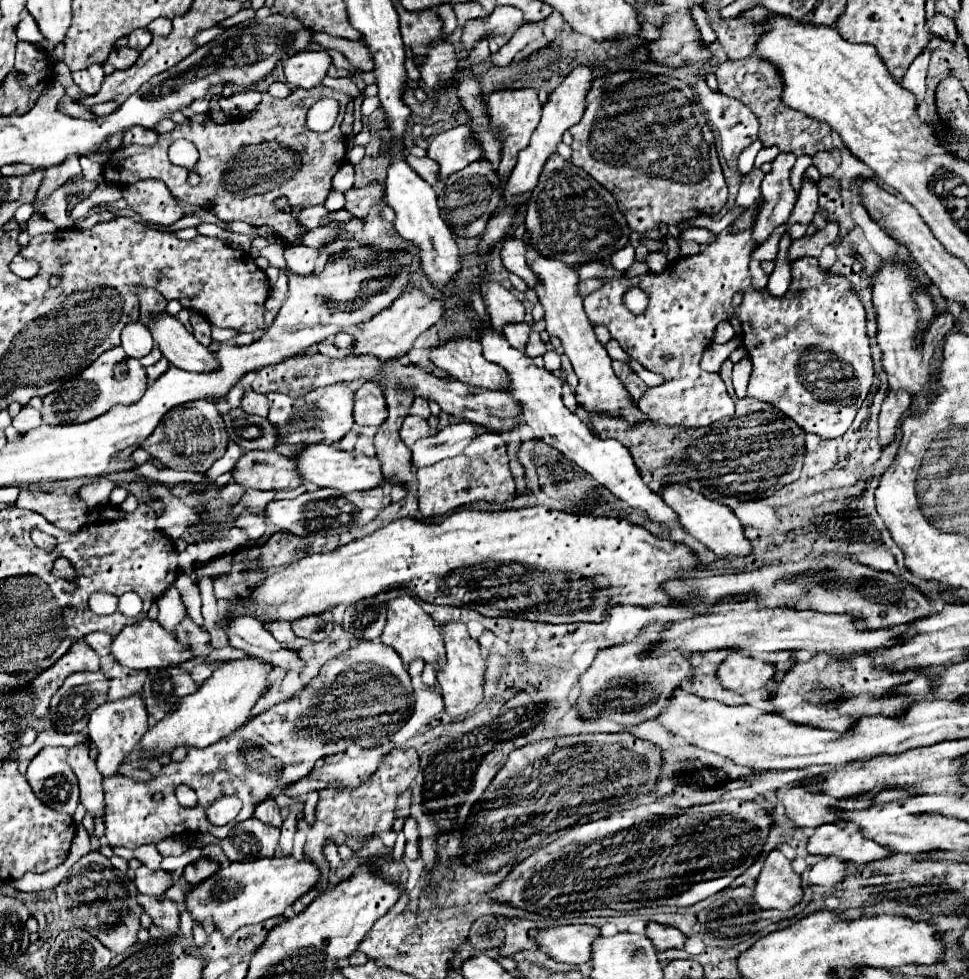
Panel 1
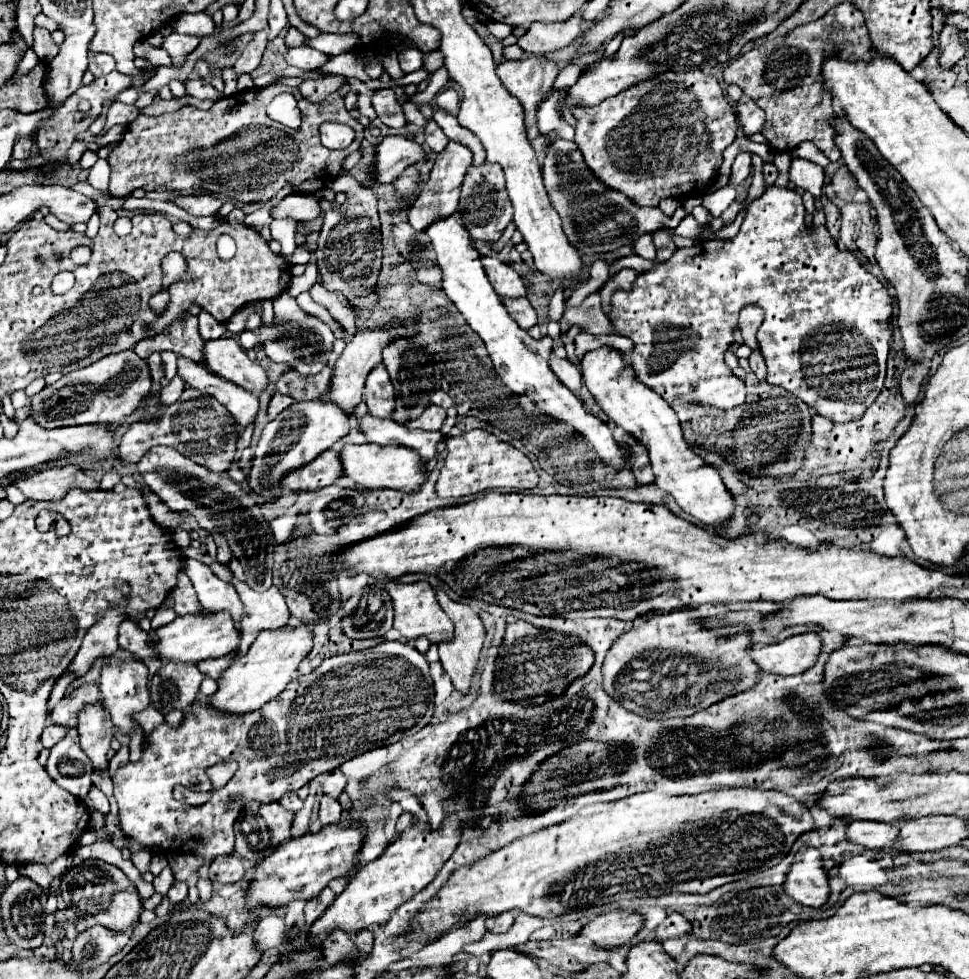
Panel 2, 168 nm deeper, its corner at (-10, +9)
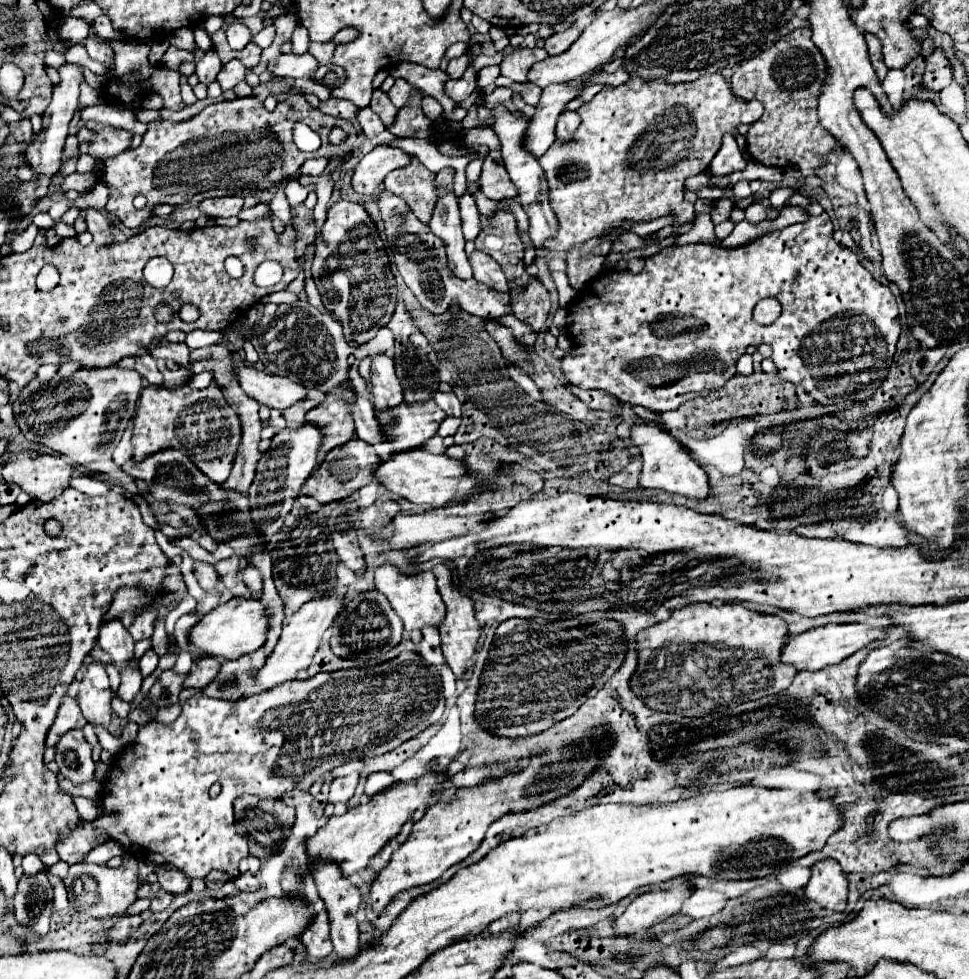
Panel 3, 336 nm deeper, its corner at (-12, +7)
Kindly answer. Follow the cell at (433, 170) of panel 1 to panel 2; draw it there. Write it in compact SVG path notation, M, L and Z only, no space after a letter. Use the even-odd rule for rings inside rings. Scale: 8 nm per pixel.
M384 137L376 147L376 179L380 183L392 183L406 167L426 159L424 147L416 141L406 137Z

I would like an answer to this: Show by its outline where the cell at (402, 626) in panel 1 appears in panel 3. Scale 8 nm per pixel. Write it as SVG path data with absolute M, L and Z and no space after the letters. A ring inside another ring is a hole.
M384 563L376 569L376 589L386 595L392 609L404 621L404 629L422 629L424 625L440 625L446 615L444 601L438 593L436 577L431 571L420 575L404 575L392 563Z

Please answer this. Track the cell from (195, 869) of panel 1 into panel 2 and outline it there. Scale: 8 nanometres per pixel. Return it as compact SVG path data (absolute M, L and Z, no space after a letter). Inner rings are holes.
M234 855L218 857L210 863L208 877L212 883L236 883L244 877L244 865Z

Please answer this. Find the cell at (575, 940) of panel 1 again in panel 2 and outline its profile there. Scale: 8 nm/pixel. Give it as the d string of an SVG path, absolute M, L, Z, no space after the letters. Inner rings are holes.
M612 911L586 923L578 935L590 939L596 947L612 949L626 943L640 929L640 923L642 917L636 911Z

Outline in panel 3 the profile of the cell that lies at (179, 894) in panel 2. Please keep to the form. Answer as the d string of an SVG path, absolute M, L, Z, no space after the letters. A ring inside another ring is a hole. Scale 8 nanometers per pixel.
M156 865L154 873L158 875L158 879L166 891L172 891L174 895L188 891L188 877L184 877L184 873L180 873L180 869L176 869L172 865Z

